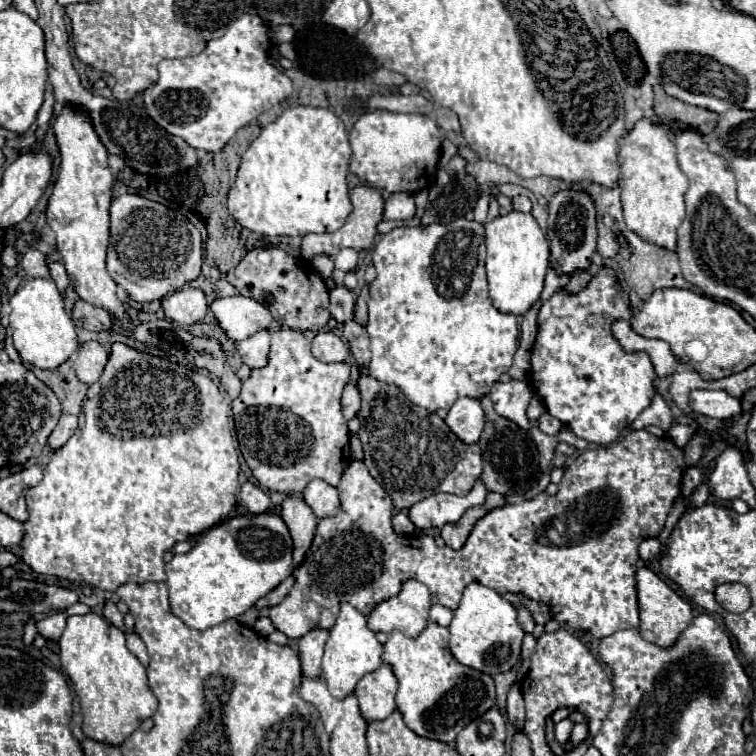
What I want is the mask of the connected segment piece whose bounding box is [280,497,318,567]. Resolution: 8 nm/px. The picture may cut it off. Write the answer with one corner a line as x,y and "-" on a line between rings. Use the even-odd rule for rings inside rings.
288,497
282,503
280,517
284,519
284,523
292,535
294,567
298,567
302,563
302,559
306,559
306,551
310,549
310,543
314,541
314,531
316,531
318,519
312,513
312,509
304,503
304,499
296,499
296,497

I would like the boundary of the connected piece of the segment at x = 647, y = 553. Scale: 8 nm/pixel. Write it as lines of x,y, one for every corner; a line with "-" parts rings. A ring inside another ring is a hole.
646,539
640,545
640,559
642,561
654,559
654,557
658,557
658,553
660,553
660,541
658,539

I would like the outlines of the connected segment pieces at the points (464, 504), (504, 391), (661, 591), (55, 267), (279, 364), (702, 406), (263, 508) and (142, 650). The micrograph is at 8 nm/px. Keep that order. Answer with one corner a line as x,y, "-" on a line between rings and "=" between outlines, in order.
478,479
478,483
474,483
468,495
458,497
450,493
438,493
410,507
408,515
418,529
430,529
430,527
440,529
446,523
456,523
468,507
482,505
486,501
486,493
488,493
486,487
482,487
482,481
=
508,381
508,383
494,383
490,391
490,399
498,415
518,423
524,431
532,429
532,423
526,417
526,407
532,399
532,387
524,381
=
648,567
636,571
636,589
638,589
638,607
640,607
640,635
642,639
670,649
678,635
690,625
692,621
692,607
686,599
682,599
676,591
672,591
656,573
=
56,251
54,255
50,255
48,259
50,259
50,265
48,265
48,267
50,267
52,279
54,279
56,287
58,287
58,291
60,291
60,293
64,293
64,291
72,285
72,279
68,277
68,273
66,273
64,265
60,265
60,263
58,263
58,251
=
300,331
272,333
268,363
250,371
240,395
232,401
240,451
262,489
292,495
312,479
338,485
352,461
350,433
340,409
340,395
348,379
350,365
318,361
=
696,389
690,393
690,407
696,413
714,419
732,419
742,413
742,401
726,391
=
244,483
240,489
240,501
250,515
262,515
272,507
272,501
266,491
252,483
=
130,633
126,635
126,647
130,649
130,653
134,653
138,657
138,661
146,667
148,665
148,651
146,651
146,645
144,641
136,635
136,633

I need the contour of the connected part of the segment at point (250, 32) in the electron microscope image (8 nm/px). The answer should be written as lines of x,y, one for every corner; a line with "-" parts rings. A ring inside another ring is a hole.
242,15
220,39
212,39
200,55
158,63
160,79
146,89
148,115
190,147
220,151
240,127
282,103
294,91
292,81
268,63
270,47
266,21
260,15

